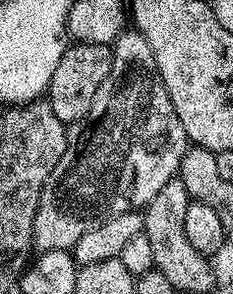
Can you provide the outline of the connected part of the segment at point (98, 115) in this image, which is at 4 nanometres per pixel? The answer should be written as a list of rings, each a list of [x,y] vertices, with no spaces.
[[[126,31],[117,34],[111,48],[111,71],[107,79],[103,79],[103,87],[95,91],[93,106],[83,125],[86,133],[81,137],[81,146],[78,147],[73,162],[72,157],[68,162],[70,165],[65,178],[58,185],[46,185],[41,192],[39,207],[33,220],[33,243],[38,250],[72,250],[79,235],[87,235],[87,231],[107,223],[107,219],[144,210],[163,188],[163,183],[178,176],[185,150],[190,148],[189,136],[183,131],[183,123],[179,123],[179,115],[175,115],[175,107],[171,107],[167,87],[161,82],[151,43],[147,43],[141,33]]]

